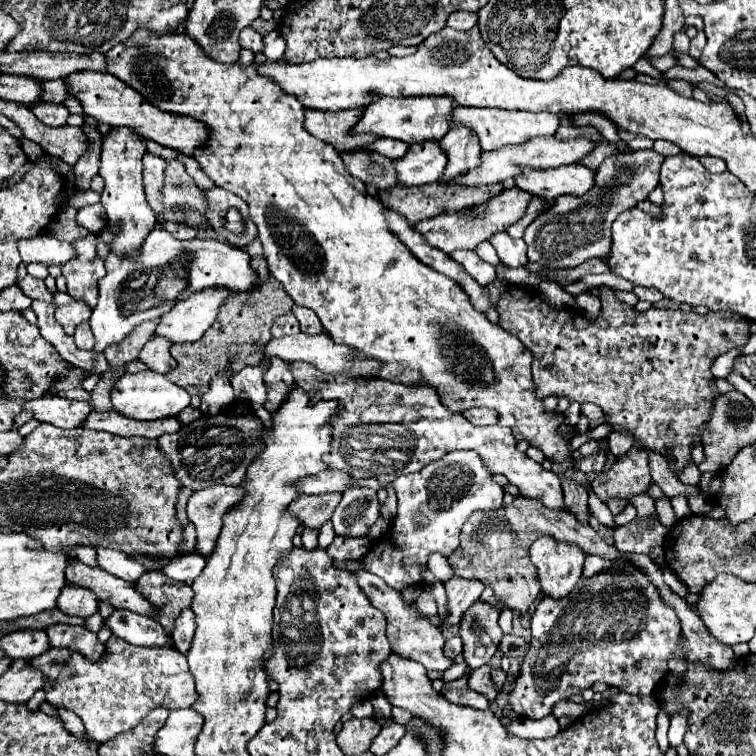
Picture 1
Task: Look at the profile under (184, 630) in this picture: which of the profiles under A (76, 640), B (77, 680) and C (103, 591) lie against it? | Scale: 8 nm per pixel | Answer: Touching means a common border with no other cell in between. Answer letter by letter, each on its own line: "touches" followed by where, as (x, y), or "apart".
A: apart
B: touches (178, 650)
C: apart

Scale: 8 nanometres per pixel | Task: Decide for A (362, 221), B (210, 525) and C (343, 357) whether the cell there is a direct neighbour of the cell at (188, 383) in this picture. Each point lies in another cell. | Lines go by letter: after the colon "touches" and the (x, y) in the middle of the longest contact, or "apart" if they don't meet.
A: touches (283, 289)
B: apart
C: touches (262, 354)

